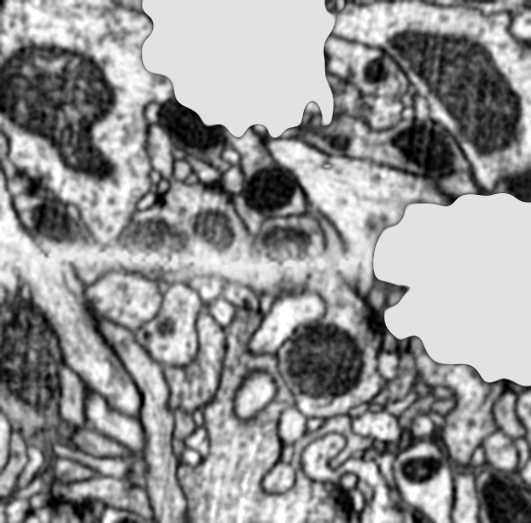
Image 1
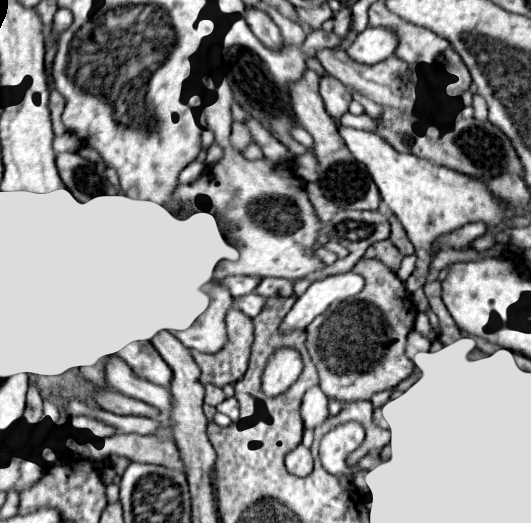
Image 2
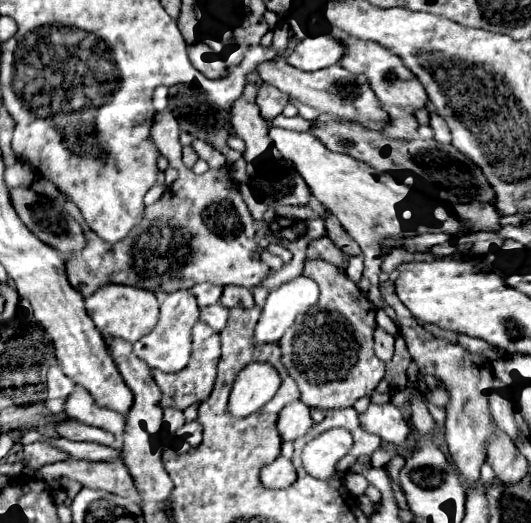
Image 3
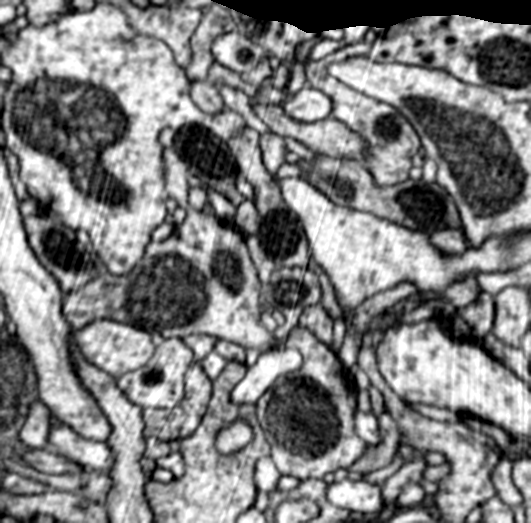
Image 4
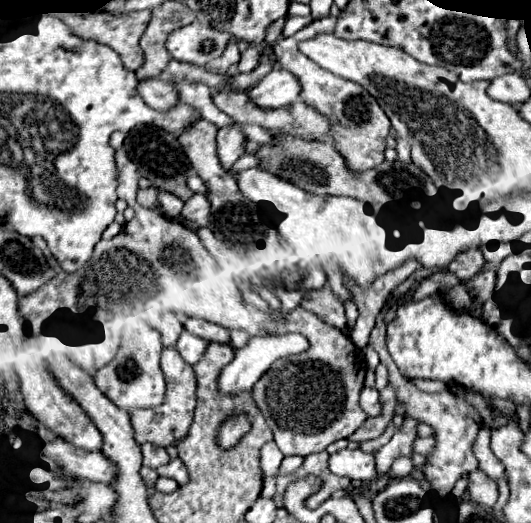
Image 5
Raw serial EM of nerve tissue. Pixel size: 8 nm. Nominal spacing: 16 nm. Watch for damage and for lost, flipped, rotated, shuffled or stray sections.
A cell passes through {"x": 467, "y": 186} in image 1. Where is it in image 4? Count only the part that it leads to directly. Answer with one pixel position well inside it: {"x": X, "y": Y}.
{"x": 452, "y": 241}

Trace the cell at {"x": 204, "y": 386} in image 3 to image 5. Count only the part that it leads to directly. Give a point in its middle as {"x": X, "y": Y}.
{"x": 165, "y": 426}

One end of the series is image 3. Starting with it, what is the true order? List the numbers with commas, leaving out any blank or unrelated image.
3, 2, 1, 4, 5

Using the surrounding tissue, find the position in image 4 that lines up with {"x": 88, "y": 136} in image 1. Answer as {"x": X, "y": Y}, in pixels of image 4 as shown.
{"x": 100, "y": 161}

